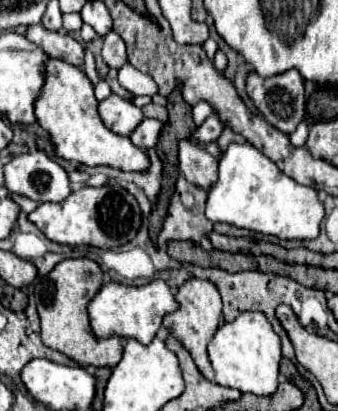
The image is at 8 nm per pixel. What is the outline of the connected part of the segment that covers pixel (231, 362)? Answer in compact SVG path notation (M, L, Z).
M244 311L234 321L222 323L208 343L208 355L218 385L254 395L272 395L278 387L278 363L282 357L280 337L262 311Z

